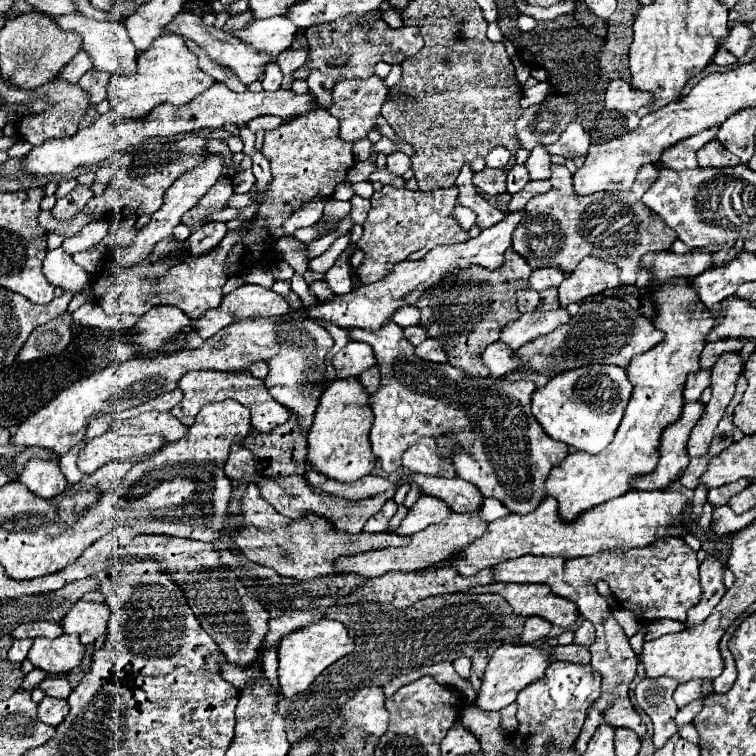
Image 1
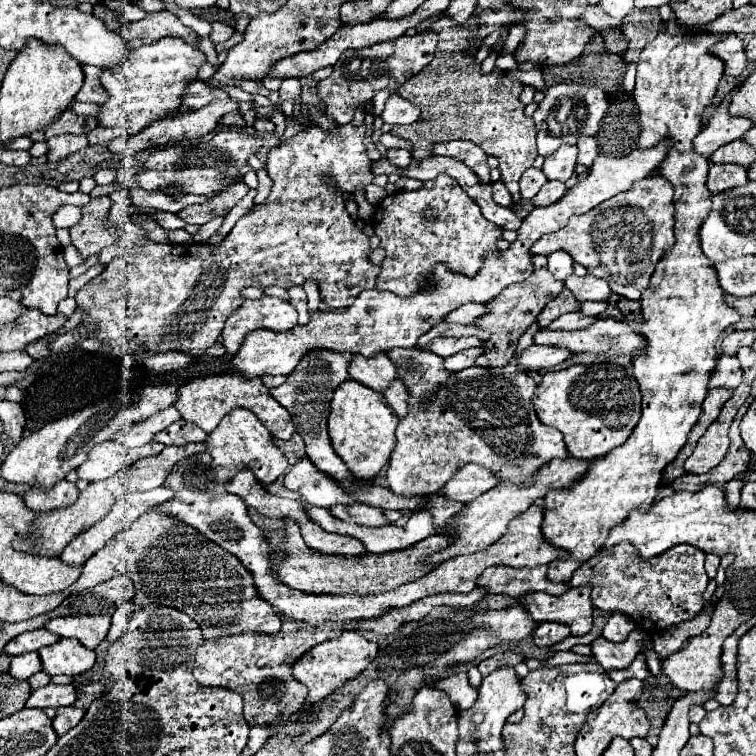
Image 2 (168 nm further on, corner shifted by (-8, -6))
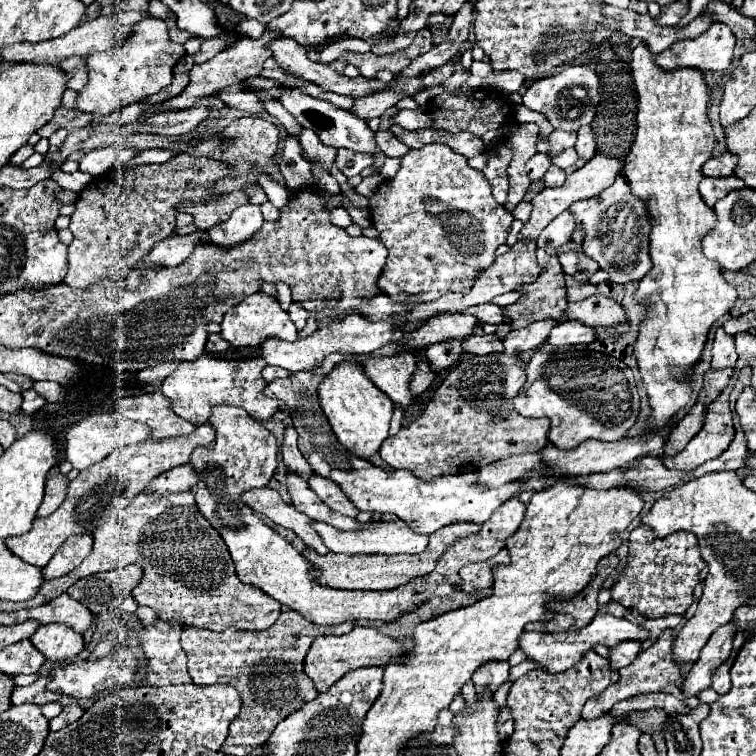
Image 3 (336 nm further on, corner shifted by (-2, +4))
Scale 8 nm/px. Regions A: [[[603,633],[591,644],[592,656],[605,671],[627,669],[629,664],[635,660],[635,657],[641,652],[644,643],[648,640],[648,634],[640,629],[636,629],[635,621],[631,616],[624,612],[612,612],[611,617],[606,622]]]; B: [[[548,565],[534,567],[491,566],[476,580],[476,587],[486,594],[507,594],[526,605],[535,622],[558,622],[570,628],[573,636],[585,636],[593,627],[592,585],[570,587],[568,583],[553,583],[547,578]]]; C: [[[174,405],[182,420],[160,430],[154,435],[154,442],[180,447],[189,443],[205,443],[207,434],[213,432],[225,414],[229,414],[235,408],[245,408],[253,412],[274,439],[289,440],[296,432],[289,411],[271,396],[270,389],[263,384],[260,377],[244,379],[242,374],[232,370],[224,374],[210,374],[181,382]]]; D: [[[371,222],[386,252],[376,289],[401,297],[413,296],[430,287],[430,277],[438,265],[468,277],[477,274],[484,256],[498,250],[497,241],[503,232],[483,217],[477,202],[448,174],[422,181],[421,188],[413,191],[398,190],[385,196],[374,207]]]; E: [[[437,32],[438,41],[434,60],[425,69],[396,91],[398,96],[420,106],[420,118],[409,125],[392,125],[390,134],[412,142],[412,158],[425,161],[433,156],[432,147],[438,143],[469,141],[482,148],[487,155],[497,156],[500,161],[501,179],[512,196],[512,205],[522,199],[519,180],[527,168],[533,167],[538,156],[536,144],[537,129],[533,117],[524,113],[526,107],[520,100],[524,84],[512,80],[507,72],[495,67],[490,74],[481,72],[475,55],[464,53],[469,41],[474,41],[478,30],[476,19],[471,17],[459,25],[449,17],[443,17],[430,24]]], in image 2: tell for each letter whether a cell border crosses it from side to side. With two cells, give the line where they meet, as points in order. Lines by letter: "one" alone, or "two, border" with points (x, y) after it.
A: two, border (636, 629), (633, 629), (619, 643), (601, 636)
B: two, border (570, 587), (559, 594), (546, 593), (544, 591), (528, 592), (524, 593), (519, 599)
C: two, border (182, 419), (191, 421), (207, 433)
D: one
E: one

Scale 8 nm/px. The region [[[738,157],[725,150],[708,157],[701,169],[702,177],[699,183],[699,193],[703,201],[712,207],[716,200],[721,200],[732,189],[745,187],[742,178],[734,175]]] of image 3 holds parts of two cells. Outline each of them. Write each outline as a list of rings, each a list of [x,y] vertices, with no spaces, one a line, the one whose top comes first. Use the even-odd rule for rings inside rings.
[[[725,150],[708,157],[701,169],[702,175],[711,177],[724,177],[734,175],[735,165],[738,164],[738,157]]]
[[[702,175],[699,183],[699,193],[703,201],[712,207],[716,200],[721,200],[732,189],[741,189],[745,187],[742,178],[737,175],[724,177],[711,177]]]

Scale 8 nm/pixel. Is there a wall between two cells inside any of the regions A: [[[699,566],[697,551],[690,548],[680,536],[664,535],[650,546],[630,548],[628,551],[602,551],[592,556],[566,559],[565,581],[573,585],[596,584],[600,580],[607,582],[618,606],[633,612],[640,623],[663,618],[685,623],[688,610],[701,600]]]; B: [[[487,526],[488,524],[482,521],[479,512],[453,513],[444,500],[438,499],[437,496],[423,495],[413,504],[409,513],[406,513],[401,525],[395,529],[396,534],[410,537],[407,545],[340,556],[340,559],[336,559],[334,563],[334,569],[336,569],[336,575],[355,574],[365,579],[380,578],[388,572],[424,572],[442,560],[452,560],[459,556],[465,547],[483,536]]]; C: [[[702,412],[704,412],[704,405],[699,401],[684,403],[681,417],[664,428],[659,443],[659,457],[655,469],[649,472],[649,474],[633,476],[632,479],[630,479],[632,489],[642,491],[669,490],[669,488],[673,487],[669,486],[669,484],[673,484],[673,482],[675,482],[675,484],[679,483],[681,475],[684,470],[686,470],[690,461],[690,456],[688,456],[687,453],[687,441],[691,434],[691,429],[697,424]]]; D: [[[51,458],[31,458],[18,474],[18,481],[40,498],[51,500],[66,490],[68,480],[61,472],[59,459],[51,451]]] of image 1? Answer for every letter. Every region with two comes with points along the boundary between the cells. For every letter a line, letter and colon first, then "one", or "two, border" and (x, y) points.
A: one
B: two, border (453, 513), (437, 523), (432, 523), (415, 531), (409, 536)
C: one
D: one

